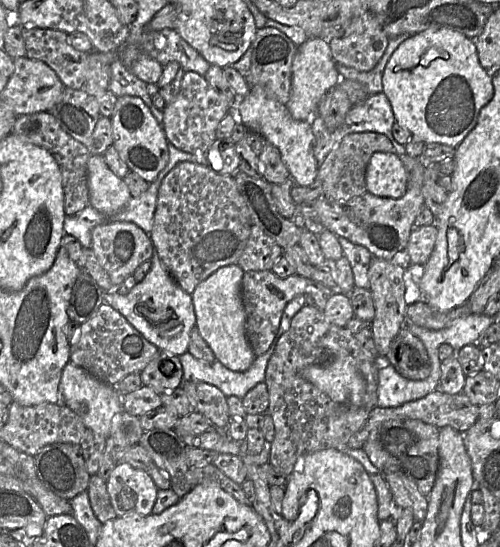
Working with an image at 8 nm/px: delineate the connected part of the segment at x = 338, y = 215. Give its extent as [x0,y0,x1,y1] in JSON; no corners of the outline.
[312,175,425,260]

